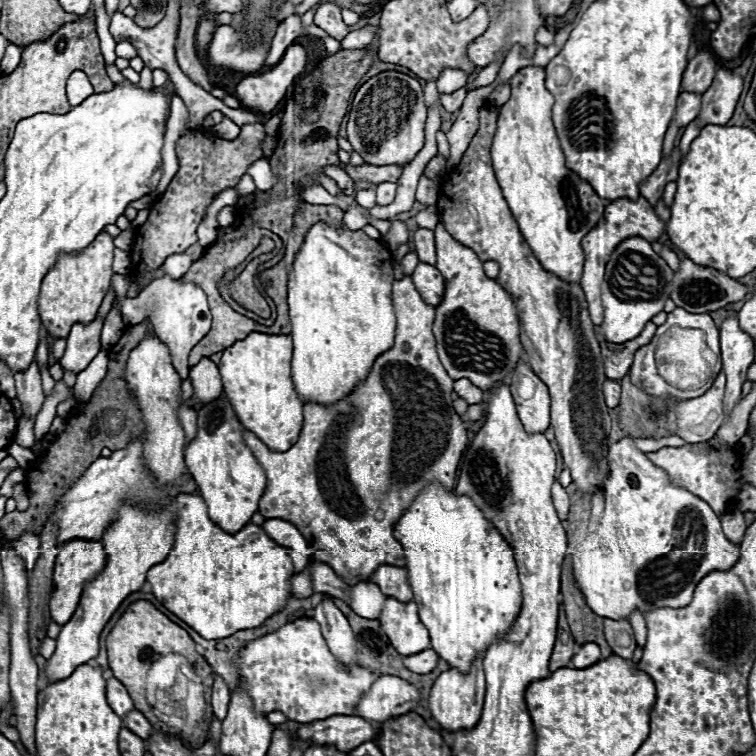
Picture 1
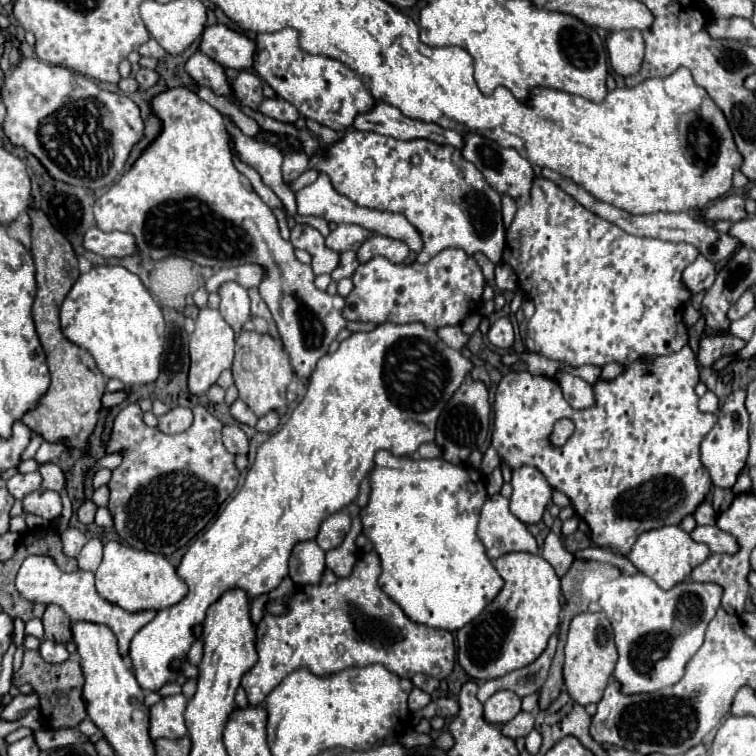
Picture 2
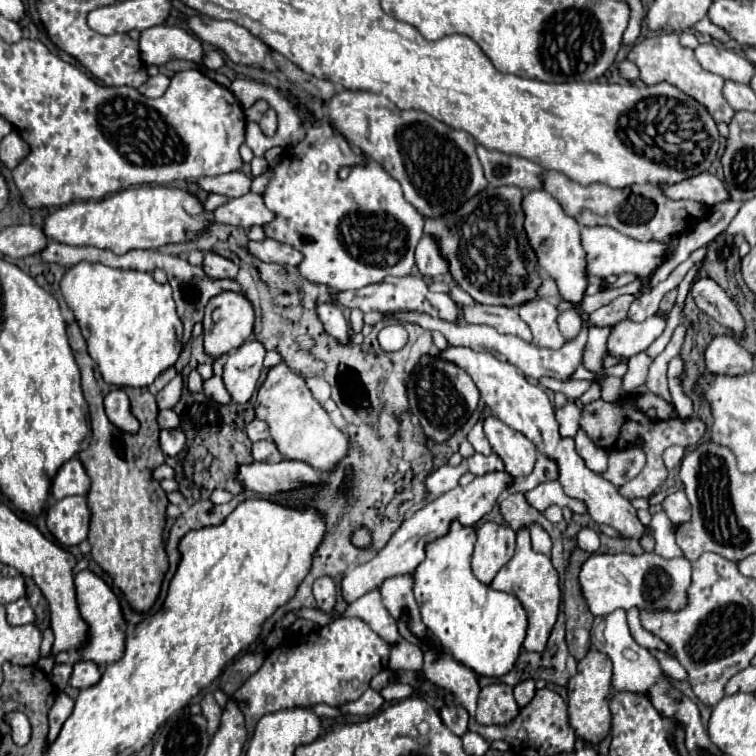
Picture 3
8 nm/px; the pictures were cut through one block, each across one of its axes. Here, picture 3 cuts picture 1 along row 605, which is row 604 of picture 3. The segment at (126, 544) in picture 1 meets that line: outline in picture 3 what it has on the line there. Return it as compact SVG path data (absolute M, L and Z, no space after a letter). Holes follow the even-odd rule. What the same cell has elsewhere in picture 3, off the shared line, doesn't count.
M82 570L76 574L76 600L82 618L90 626L90 638L88 644L78 652L82 660L92 660L96 664L110 664L116 662L124 656L124 646L126 646L126 620L118 602L118 596L112 592L112 588L94 572Z

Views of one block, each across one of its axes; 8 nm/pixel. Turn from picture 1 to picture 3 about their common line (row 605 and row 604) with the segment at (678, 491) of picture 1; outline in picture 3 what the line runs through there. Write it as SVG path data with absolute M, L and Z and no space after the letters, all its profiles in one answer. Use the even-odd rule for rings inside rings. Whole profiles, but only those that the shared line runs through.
M644 552L642 556L632 554L592 554L580 570L580 586L582 594L588 602L588 608L594 616L608 616L610 612L624 608L630 610L636 606L638 610L682 610L688 604L688 586L690 586L692 566L686 558L666 560L654 552Z

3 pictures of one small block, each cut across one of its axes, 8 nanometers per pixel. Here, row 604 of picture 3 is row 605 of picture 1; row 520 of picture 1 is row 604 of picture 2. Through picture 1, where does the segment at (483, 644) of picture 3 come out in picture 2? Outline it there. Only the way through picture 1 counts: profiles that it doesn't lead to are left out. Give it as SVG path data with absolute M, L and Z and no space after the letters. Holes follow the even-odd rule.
M380 450L374 458L370 482L370 500L360 518L364 536L380 554L382 590L412 622L448 632L460 630L504 586L476 536L480 508L488 500L484 476L478 470L456 466L442 458L396 458Z

